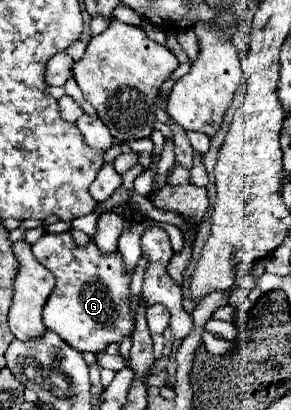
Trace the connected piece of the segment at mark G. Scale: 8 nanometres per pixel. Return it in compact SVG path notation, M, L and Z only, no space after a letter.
M70 232L44 234L32 252L56 276L56 286L44 304L44 324L62 340L80 352L100 352L110 342L120 344L126 334L132 334L134 320L130 318L130 278L124 274L120 252L104 256L96 244L78 248Z

